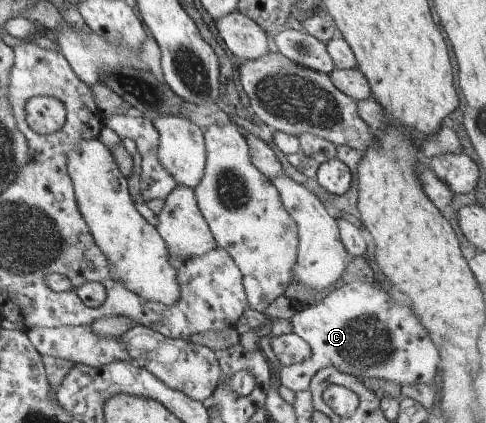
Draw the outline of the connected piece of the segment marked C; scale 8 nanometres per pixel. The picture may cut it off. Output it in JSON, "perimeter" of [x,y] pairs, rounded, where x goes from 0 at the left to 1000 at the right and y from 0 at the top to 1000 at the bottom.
{"perimeter":[[[737,660],[716,664],[712,671],[693,671],[652,719],[642,719],[619,735],[609,733],[599,759],[605,785],[623,797],[640,825],[638,844],[630,853],[578,868],[578,910],[603,927],[634,922],[644,887],[675,865],[687,865],[710,884],[728,887],[739,898],[792,896],[823,913],[852,905],[893,908],[905,858],[901,820],[889,811],[881,783],[848,740],[837,712],[813,693],[796,693],[778,671]]]}

